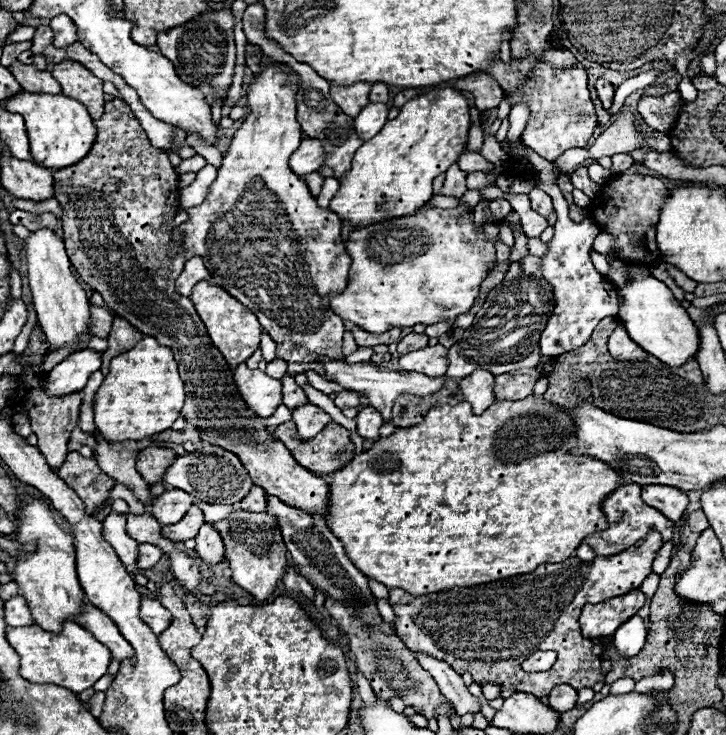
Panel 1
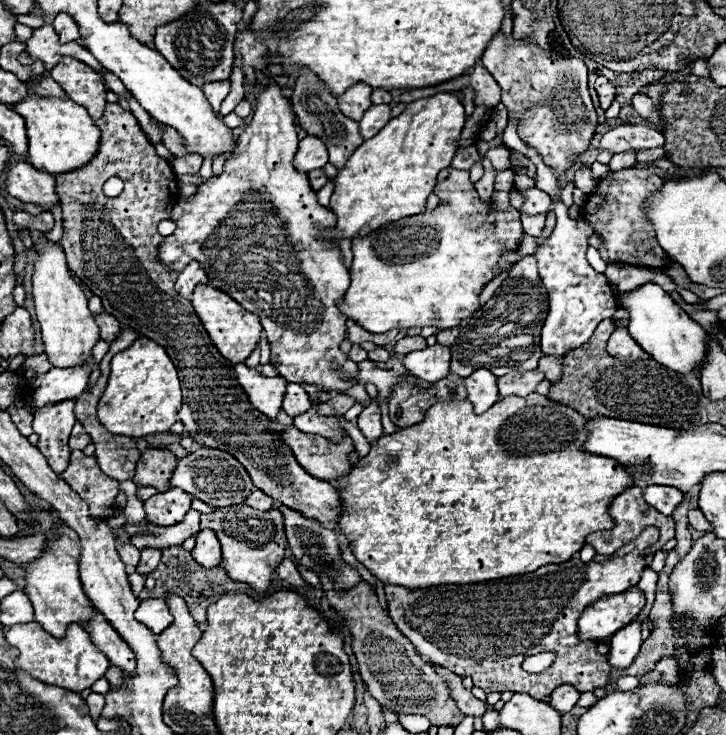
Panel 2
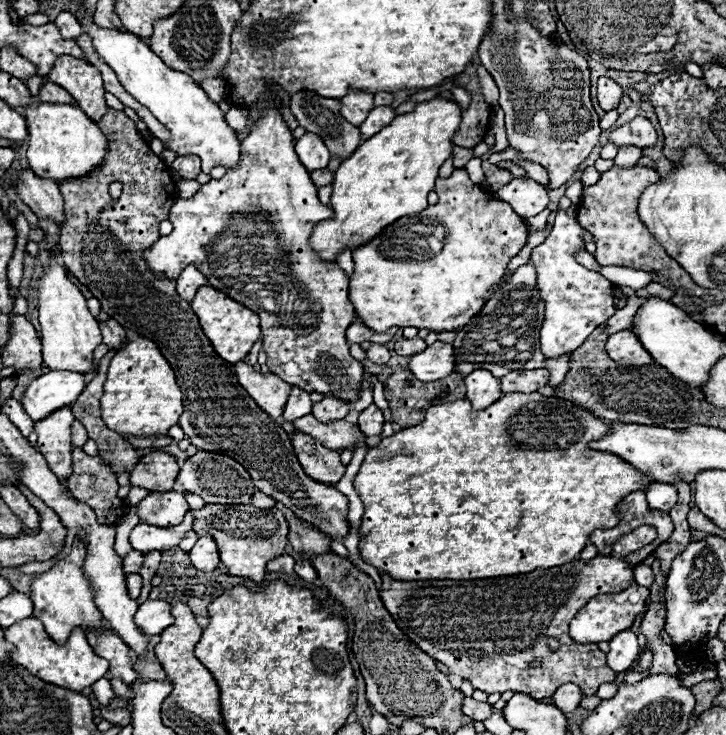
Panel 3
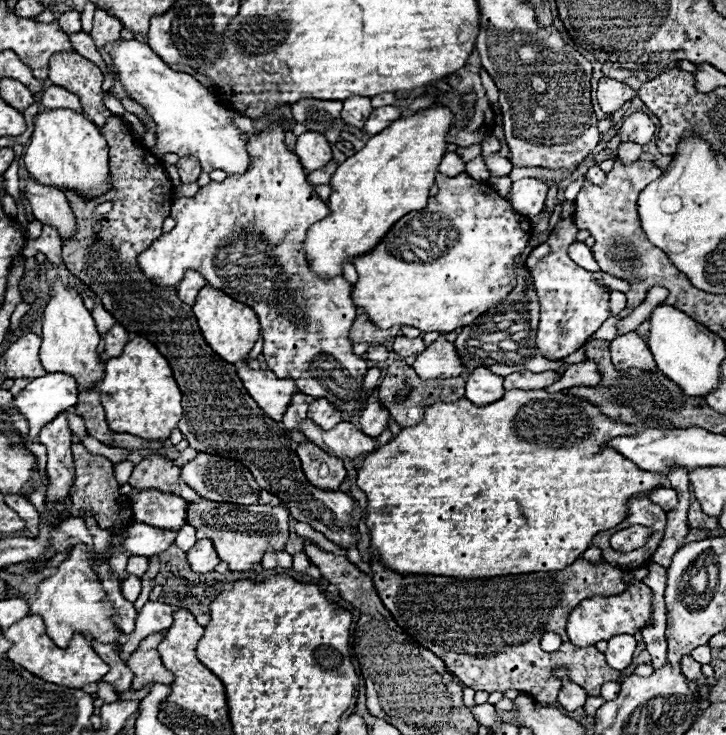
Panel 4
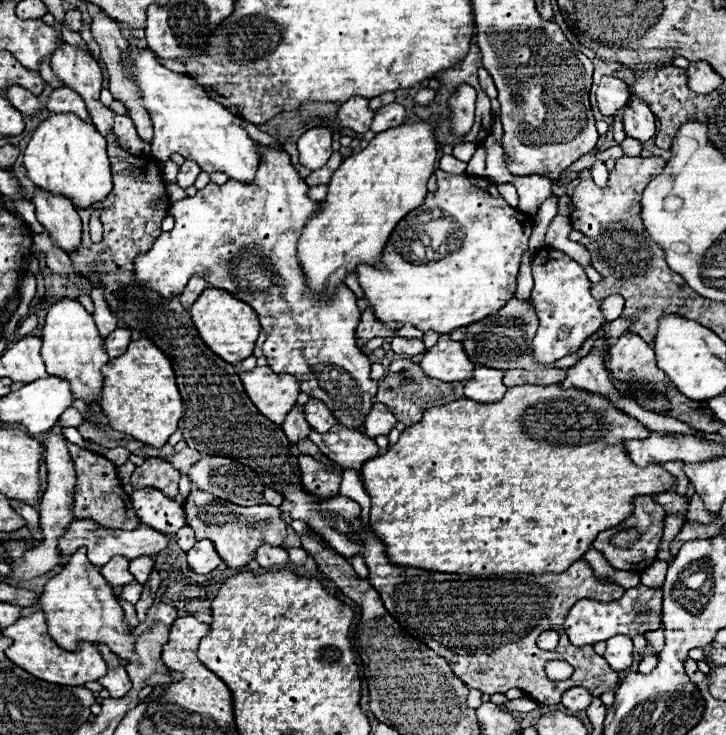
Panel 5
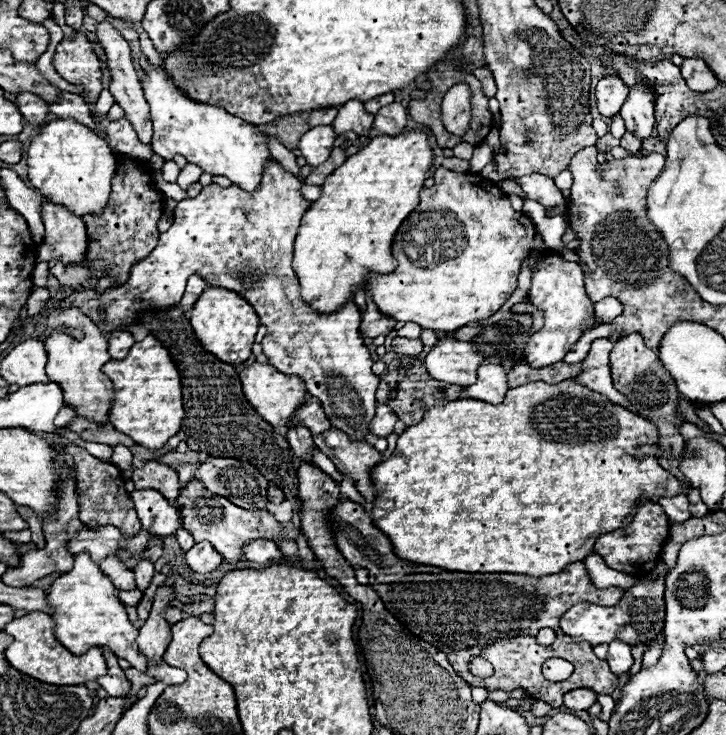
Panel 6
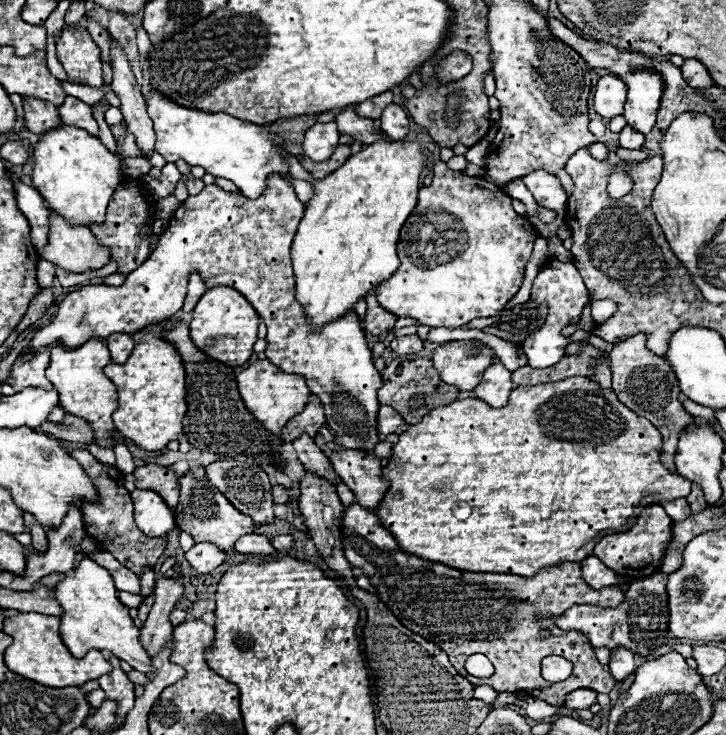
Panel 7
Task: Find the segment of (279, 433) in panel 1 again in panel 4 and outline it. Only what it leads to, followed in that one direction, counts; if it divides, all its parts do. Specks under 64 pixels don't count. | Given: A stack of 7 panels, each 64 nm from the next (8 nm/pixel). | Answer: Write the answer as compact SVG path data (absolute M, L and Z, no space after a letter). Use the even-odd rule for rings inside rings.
M306 442L298 446L298 458L302 462L302 470L308 478L308 482L316 488L336 492L346 478L344 462L336 460L334 456L328 456L326 452L320 452L316 444Z

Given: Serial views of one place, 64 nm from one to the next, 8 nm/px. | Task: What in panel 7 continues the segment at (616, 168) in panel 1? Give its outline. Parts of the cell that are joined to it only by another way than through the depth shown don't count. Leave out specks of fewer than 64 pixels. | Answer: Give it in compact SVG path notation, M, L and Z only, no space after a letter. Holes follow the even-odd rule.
M626 126L622 132L620 132L620 146L622 148L628 148L628 150L640 150L644 144L644 134L636 132L634 128Z

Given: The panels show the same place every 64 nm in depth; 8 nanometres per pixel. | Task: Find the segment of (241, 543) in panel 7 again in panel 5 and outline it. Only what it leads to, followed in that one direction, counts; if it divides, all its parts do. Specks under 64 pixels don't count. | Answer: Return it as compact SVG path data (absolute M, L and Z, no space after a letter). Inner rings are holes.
M262 544L254 552L254 560L262 568L270 568L274 564L286 564L288 562L288 552L284 548L276 548L276 546L270 546L270 544Z

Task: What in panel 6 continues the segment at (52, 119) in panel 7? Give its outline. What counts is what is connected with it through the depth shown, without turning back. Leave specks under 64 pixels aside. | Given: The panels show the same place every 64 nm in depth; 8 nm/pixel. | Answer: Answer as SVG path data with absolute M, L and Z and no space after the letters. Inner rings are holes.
M22 92L16 96L18 98L18 110L20 114L24 116L24 120L32 126L44 126L50 122L50 106L42 100L42 98L36 98L34 94L30 92Z

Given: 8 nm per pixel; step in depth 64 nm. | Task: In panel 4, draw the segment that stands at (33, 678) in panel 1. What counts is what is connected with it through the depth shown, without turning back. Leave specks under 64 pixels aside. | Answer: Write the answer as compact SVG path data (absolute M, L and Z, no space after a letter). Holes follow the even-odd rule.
M36 614L26 616L24 620L12 624L12 628L4 630L4 636L14 642L14 646L6 652L6 656L12 662L26 668L28 672L32 672L34 676L42 678L44 682L68 686L68 688L82 688L90 682L98 682L108 672L108 664L92 650L90 642L82 634L76 634L72 638L72 644L66 650L62 650L46 636L46 626L44 626L42 618Z

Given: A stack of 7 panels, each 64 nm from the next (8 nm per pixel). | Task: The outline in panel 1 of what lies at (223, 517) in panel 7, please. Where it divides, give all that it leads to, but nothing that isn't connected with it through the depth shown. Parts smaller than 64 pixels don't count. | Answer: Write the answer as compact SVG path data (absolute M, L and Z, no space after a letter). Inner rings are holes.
M236 508L226 520L210 522L222 536L226 546L226 560L232 570L232 580L254 594L258 602L264 602L274 592L278 580L284 576L286 566L286 546L282 542L282 532L276 516L268 512L248 512Z

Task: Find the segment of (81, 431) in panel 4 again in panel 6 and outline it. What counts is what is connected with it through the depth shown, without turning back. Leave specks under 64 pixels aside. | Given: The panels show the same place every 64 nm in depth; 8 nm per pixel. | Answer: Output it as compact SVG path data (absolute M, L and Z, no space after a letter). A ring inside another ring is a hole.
M64 406L58 414L56 414L56 418L54 418L54 424L56 424L56 428L62 428L62 426L66 426L70 420L74 420L76 418L76 412L72 410L72 408L68 408L68 406Z

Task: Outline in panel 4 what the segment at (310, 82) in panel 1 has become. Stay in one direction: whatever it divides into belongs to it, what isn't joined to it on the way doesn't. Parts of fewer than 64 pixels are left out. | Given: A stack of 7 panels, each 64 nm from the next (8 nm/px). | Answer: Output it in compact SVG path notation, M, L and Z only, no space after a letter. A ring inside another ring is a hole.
M304 98L292 106L294 120L304 124L308 130L322 132L330 144L338 144L340 134L344 132L346 124L340 120L342 104L336 100L314 100Z

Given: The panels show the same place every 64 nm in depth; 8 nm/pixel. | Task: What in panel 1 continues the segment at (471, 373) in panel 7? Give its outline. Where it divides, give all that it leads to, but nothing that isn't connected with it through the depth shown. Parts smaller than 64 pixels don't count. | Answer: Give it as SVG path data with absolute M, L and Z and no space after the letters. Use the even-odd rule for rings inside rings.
M440 344L426 346L426 348L400 356L400 366L402 370L408 370L408 372L418 372L430 378L440 378L446 374L446 368L448 368L446 356L448 356L448 348Z

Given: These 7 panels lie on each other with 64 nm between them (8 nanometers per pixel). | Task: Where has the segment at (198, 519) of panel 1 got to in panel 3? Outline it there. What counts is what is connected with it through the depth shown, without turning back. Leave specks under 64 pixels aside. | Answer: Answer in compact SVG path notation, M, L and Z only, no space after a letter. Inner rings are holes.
M188 512L184 522L178 524L176 528L152 528L150 524L136 524L130 532L130 544L142 554L148 554L154 550L158 552L170 550L178 546L178 542L188 530L192 530L192 522L194 522L192 512Z

